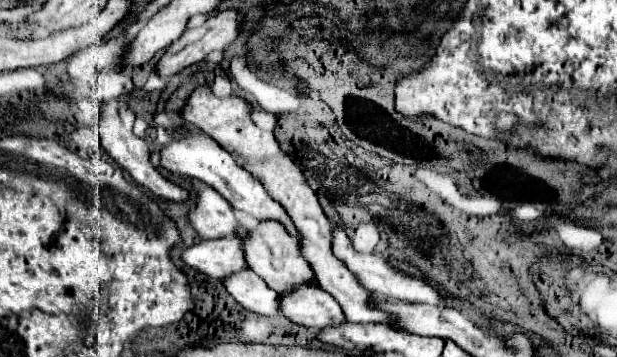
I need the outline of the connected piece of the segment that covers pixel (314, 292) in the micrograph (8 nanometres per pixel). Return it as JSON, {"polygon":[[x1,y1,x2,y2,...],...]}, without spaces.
{"polygon":[[306,281,288,293,280,293,280,313,296,325,308,329,322,329,344,321,340,305,318,283]]}

